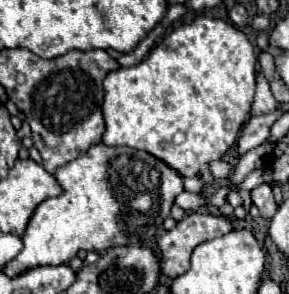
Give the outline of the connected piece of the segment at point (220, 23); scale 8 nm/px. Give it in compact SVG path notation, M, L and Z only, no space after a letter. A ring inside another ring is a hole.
M196 16L194 22L176 28L172 34L164 36L164 40L154 46L150 50L150 54L136 66L132 68L118 68L114 72L110 72L104 78L104 104L102 104L102 114L106 120L106 132L102 136L102 142L106 146L130 146L136 150L146 150L148 154L154 154L154 158L166 162L166 166L170 166L172 170L178 170L178 174L182 178L194 178L200 176L204 180L204 188L212 186L212 172L210 172L210 162L220 160L238 140L238 134L242 130L242 124L246 122L246 116L250 116L250 108L254 102L254 90L256 90L256 56L254 56L254 48L250 44L250 40L246 38L246 34L242 30L238 30L236 26L224 22L224 20L214 20L214 18L206 18L206 16Z

